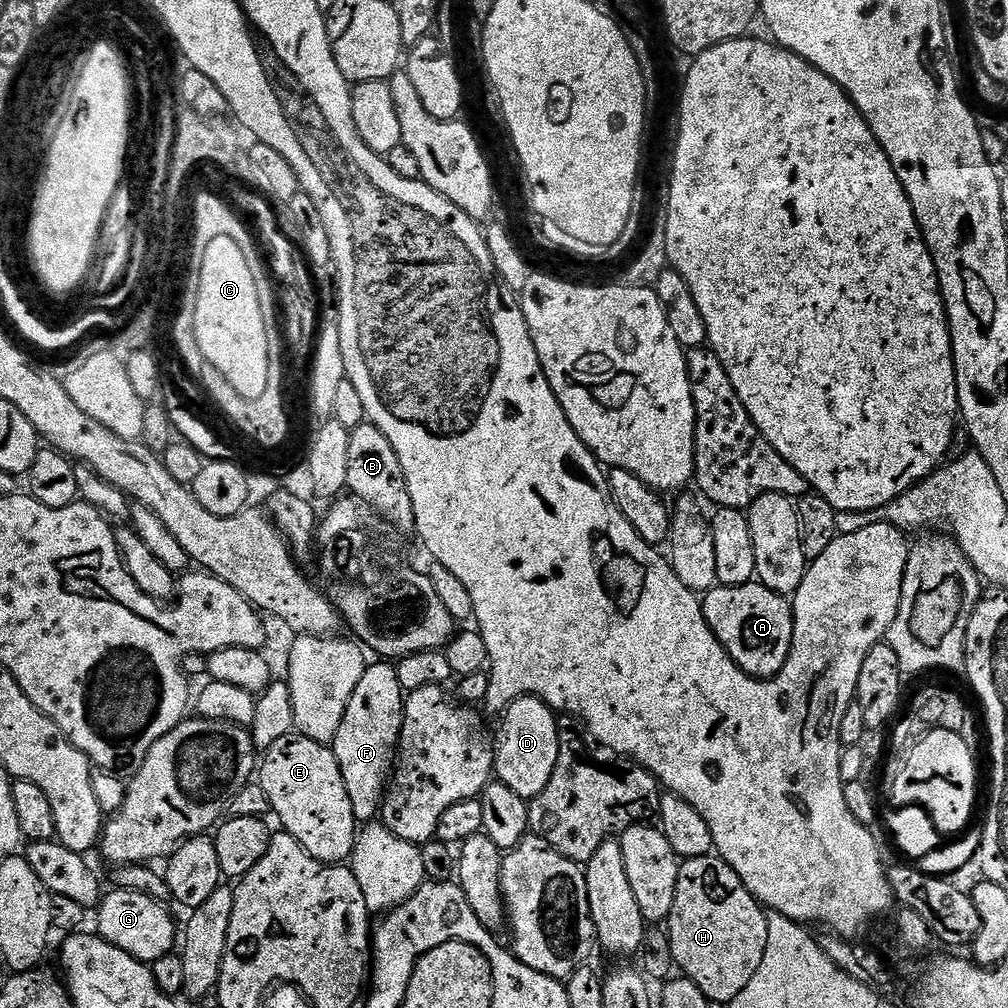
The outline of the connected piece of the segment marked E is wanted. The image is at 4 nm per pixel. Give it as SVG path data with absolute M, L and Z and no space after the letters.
M303 734L278 738L278 742L266 749L259 761L258 783L262 790L266 790L269 809L273 813L276 811L277 818L284 823L281 824L283 831L290 833L314 858L328 864L340 864L351 857L358 833L358 821L351 808L350 794L347 793L339 760L329 745L320 744Z

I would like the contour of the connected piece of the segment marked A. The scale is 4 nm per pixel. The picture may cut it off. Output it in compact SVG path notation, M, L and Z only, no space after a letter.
M759 582L721 584L703 593L702 603L712 633L741 670L757 678L771 678L780 673L788 661L796 625L791 603L785 597Z

